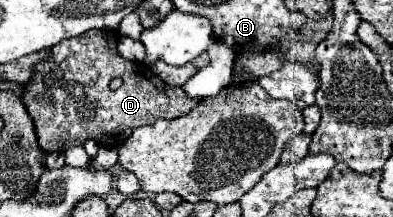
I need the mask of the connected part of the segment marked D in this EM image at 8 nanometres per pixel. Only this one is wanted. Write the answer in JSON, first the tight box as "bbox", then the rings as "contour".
{"bbox":[24,30,198,152],"contour":[[[88,30],[82,36],[62,40],[52,46],[52,56],[48,62],[42,62],[34,68],[34,76],[24,86],[24,106],[34,120],[34,128],[38,134],[38,144],[46,152],[64,152],[72,146],[80,146],[86,140],[96,140],[100,146],[118,148],[134,128],[154,124],[160,118],[174,120],[178,116],[188,114],[198,100],[186,96],[186,92],[178,86],[168,86],[160,78],[156,78],[146,64],[130,62],[120,58],[116,50],[116,32],[112,30]]]}

